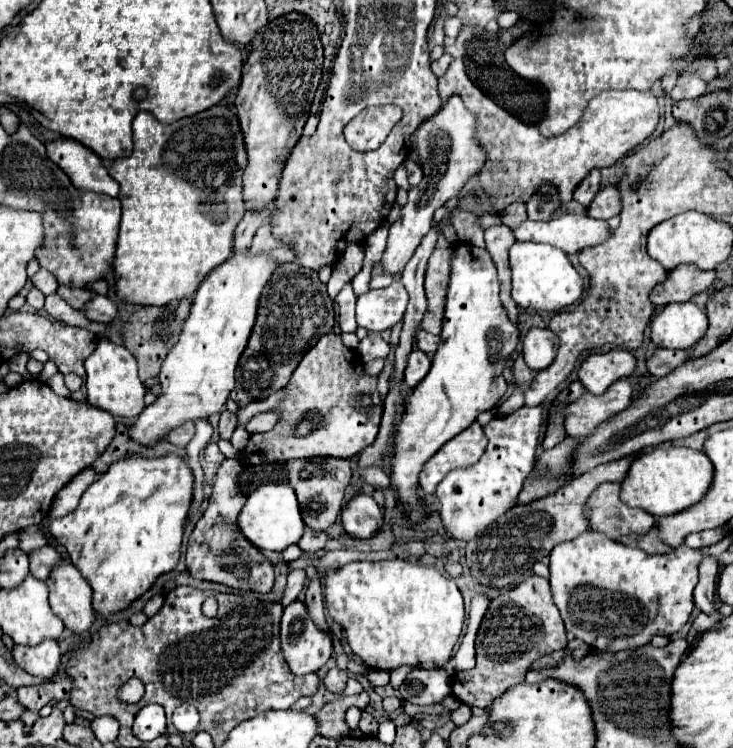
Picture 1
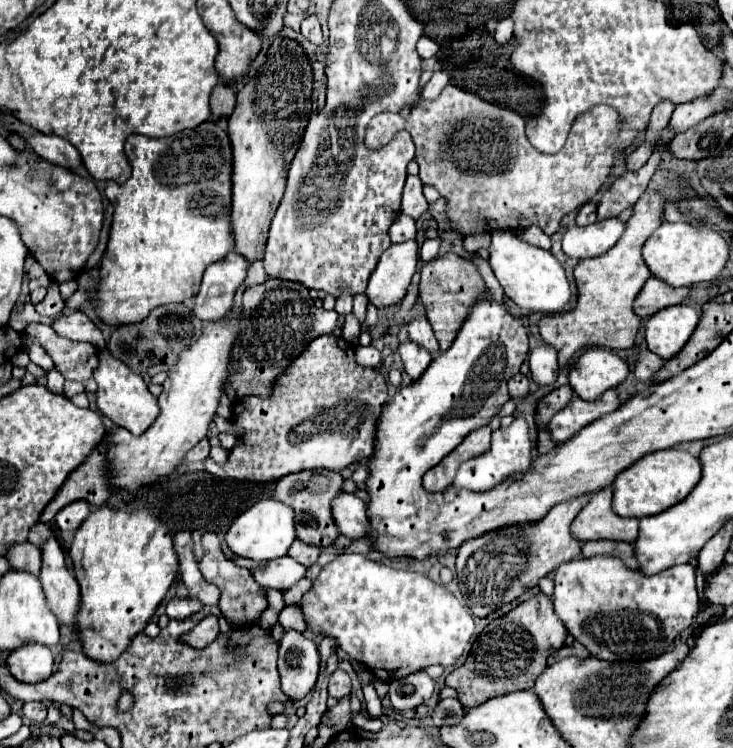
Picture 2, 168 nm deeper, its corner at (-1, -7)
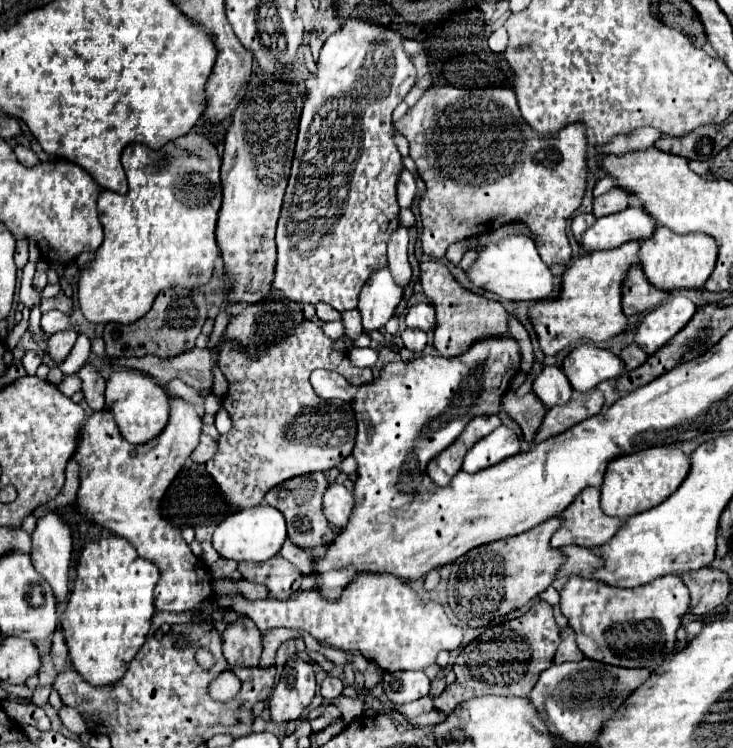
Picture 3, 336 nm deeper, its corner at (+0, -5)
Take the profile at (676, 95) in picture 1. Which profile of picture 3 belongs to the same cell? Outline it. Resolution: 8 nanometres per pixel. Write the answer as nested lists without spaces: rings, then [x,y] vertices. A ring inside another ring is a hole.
[[[612,188],[610,192],[606,192],[606,194],[602,194],[594,200],[594,216],[602,218],[602,216],[608,216],[608,214],[626,210],[628,208],[628,198],[630,198],[630,194],[626,194],[624,190]]]

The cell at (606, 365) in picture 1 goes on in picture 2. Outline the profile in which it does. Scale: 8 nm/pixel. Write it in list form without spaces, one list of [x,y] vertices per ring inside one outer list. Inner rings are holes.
[[[589,348],[569,372],[569,384],[583,400],[595,400],[605,390],[619,386],[629,376],[629,366],[611,350]]]

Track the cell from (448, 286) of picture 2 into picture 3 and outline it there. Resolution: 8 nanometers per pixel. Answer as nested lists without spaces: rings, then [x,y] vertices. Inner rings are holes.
[[[422,262],[420,264],[420,282],[424,288],[426,298],[432,302],[432,306],[436,308],[436,330],[434,330],[434,348],[442,354],[442,356],[458,356],[464,354],[478,338],[500,338],[502,334],[510,334],[508,330],[508,312],[504,310],[504,306],[500,302],[494,300],[486,300],[484,296],[472,294],[468,290],[464,290],[448,272],[448,268],[440,262]]]

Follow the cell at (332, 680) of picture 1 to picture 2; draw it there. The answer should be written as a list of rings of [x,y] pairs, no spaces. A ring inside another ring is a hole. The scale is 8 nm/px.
[[[335,670],[329,678],[329,696],[341,700],[347,694],[351,694],[351,678],[343,670]]]

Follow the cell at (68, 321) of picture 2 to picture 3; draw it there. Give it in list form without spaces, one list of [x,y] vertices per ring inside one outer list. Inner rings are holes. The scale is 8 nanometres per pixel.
[[[50,310],[50,312],[44,312],[42,314],[40,328],[46,334],[54,334],[54,332],[60,332],[60,330],[70,330],[70,328],[74,328],[74,324],[70,322],[70,316],[68,314],[58,312],[58,310]]]

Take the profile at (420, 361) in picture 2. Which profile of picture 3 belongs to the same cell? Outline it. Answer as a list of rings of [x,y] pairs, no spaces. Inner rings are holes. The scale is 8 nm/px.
[[[406,328],[406,330],[402,332],[402,340],[404,340],[404,346],[406,346],[406,348],[414,350],[414,354],[420,356],[422,350],[424,350],[424,346],[426,346],[426,332],[414,330],[414,328]]]

